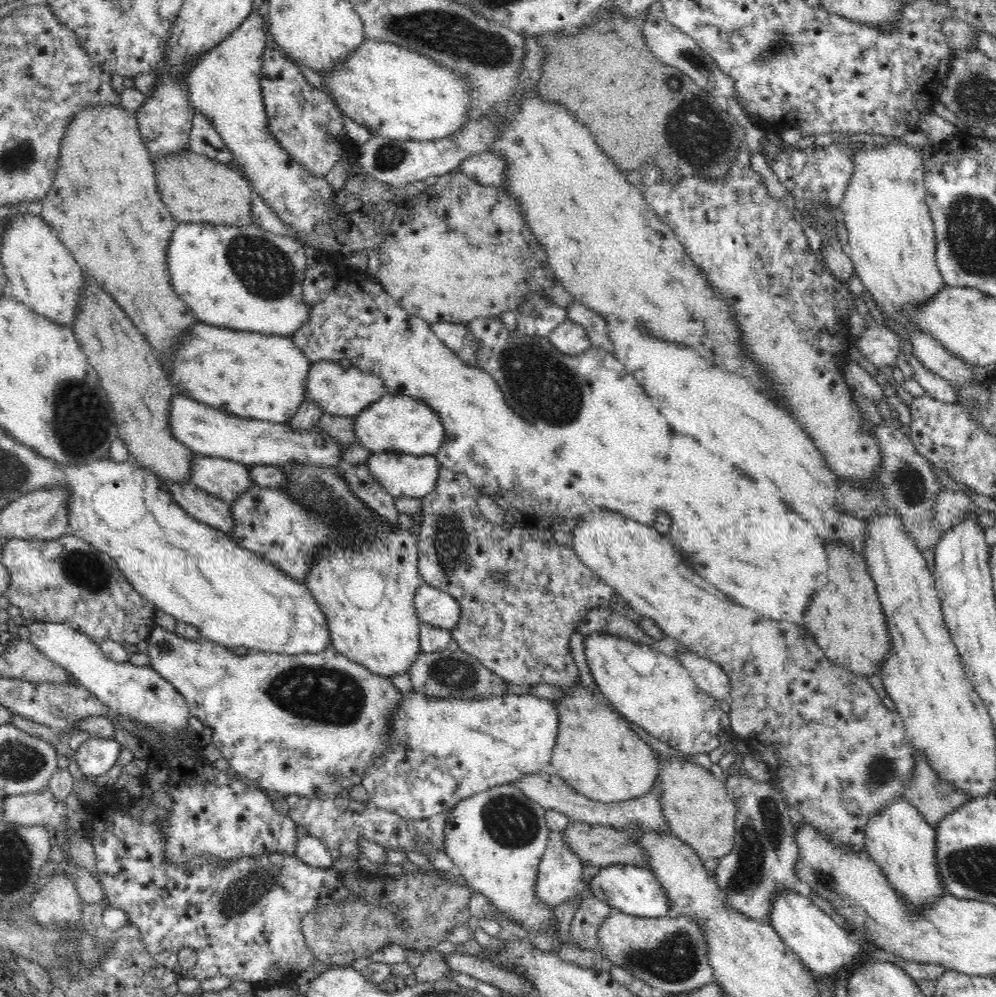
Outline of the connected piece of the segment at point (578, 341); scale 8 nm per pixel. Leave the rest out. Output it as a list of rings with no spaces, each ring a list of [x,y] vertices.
[[[569,317],[560,323],[548,338],[556,349],[567,355],[579,355],[592,347],[586,328]]]

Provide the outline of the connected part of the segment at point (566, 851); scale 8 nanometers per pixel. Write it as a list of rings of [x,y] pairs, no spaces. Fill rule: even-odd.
[[[551,832],[537,870],[537,899],[555,909],[572,898],[578,898],[586,890],[582,872],[583,862],[564,842],[563,833]]]

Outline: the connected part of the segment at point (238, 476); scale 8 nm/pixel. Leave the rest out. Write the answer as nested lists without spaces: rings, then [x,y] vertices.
[[[219,457],[192,458],[192,485],[230,506],[248,488],[254,488],[248,467]]]

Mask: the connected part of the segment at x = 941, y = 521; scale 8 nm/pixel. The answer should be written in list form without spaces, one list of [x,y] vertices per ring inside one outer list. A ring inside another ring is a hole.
[[[944,489],[936,496],[934,503],[934,523],[942,529],[942,532],[952,530],[954,524],[964,520],[968,514],[975,514],[976,505],[961,491]]]

